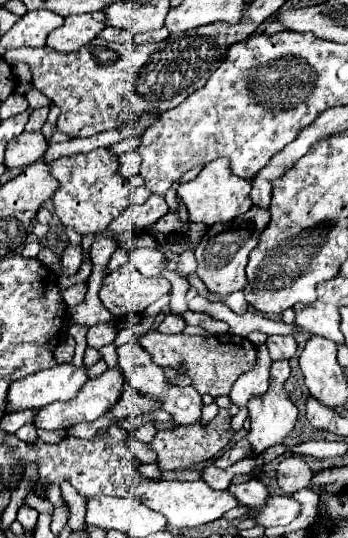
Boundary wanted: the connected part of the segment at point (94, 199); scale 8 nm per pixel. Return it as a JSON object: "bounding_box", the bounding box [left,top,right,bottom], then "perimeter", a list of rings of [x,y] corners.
{"bounding_box":[51,148,131,234],"perimeter":[[[97,148],[85,154],[73,154],[73,156],[63,156],[59,160],[55,160],[51,164],[51,176],[59,182],[59,188],[55,190],[55,194],[51,196],[53,206],[55,206],[55,214],[59,216],[59,220],[65,226],[73,226],[79,234],[103,234],[107,232],[107,226],[111,220],[115,220],[121,212],[125,212],[125,208],[131,204],[131,196],[129,196],[129,182],[123,178],[123,174],[119,172],[119,158],[115,154],[109,152],[109,148]]]}

